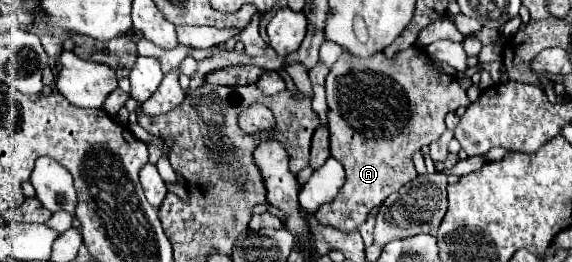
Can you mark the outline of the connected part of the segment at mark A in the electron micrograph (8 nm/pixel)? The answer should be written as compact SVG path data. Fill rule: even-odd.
M409 47L407 51L401 51L401 55L397 55L395 59L387 59L383 53L371 55L367 59L343 53L329 71L325 79L325 89L329 107L327 117L331 133L331 155L345 167L347 179L345 185L339 189L337 197L327 205L321 205L315 217L319 223L337 227L341 231L357 229L367 219L373 207L377 207L393 191L415 179L417 171L413 167L411 155L423 145L429 145L443 135L445 115L449 111L471 105L457 77L429 69L429 59L425 59L425 51L419 47Z

